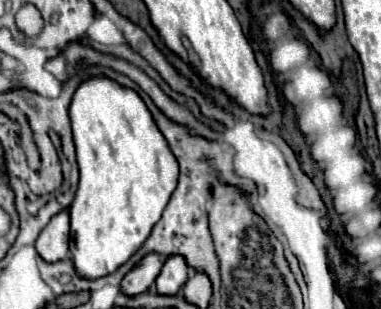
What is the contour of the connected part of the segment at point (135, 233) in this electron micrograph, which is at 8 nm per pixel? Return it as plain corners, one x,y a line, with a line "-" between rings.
103,74
89,76
77,86
71,98
69,118
79,164
79,188
71,202
71,260
83,278
101,278
125,264
147,240
177,188
179,164
141,96

